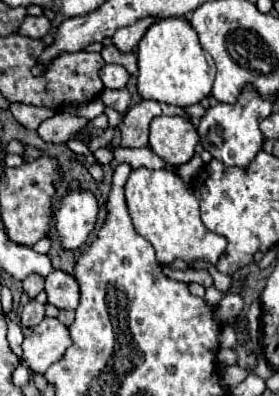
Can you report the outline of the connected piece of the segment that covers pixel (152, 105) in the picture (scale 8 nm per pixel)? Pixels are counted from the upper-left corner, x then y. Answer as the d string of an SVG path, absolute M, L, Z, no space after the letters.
M144 100L136 106L132 106L120 124L122 132L122 142L120 146L124 148L142 148L144 146L144 136L148 136L148 128L154 116L184 116L184 108L180 106L170 106L154 100Z

